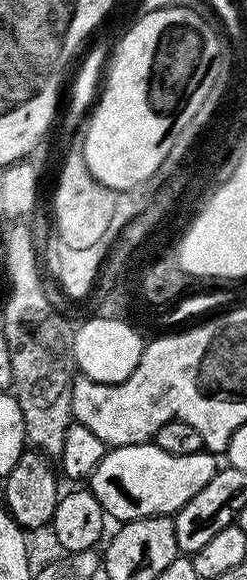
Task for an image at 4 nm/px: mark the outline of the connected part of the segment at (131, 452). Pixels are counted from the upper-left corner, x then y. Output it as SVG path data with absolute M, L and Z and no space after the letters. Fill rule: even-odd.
M153 443L111 447L92 471L89 488L101 503L104 514L108 518L116 517L119 523L142 517L173 515L185 507L185 503L189 503L189 499L193 499L209 479L213 479L217 471L215 461L216 454L206 451L174 457Z

